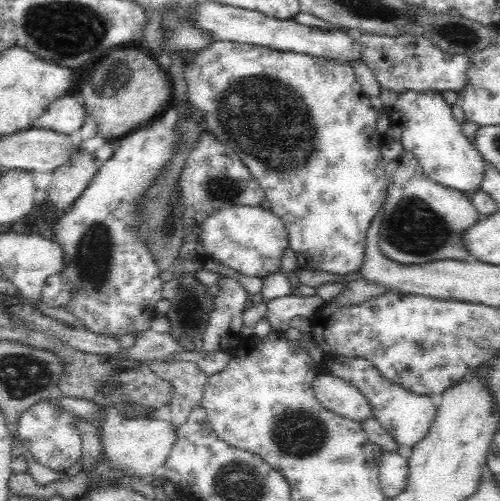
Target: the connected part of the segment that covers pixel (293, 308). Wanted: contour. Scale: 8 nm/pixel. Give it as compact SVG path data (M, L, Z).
M290 294L275 298L267 302L266 320L272 330L285 331L289 328L290 320L296 316L304 316L313 321L316 312L325 303L318 295L302 297Z

